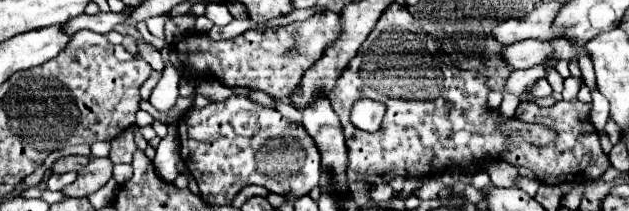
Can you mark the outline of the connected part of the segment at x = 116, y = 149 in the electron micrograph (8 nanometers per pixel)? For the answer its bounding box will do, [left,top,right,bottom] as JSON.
[109,129,137,163]

